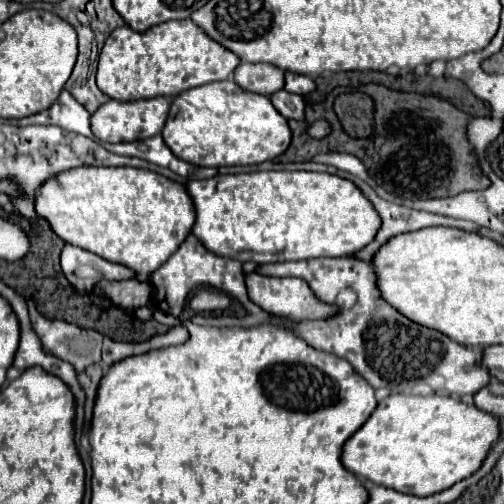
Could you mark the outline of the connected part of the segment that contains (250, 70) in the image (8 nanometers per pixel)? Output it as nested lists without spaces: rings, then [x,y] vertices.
[[[240,64],[234,72],[234,80],[248,92],[272,96],[284,88],[284,70],[272,64]]]

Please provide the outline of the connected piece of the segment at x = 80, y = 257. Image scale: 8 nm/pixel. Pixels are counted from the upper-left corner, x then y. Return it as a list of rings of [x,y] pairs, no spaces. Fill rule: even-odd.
[[[66,244],[62,250],[62,270],[66,278],[74,284],[76,290],[86,290],[100,280],[132,280],[136,272],[122,266],[108,262],[88,250],[76,248]]]

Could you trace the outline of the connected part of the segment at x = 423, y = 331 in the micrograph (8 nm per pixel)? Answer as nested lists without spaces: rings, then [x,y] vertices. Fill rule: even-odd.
[[[358,258],[344,260],[302,260],[296,264],[262,264],[256,268],[262,276],[296,276],[304,278],[314,290],[316,298],[326,304],[334,304],[336,296],[344,288],[356,290],[356,306],[352,310],[316,322],[300,322],[296,332],[308,340],[314,348],[328,350],[340,358],[346,358],[356,372],[360,372],[368,384],[378,388],[388,388],[390,394],[410,394],[410,396],[450,396],[468,406],[474,406],[473,394],[484,384],[490,384],[490,372],[482,364],[482,350],[462,346],[438,330],[430,330],[408,320],[394,306],[390,306],[380,290],[378,276],[372,262]]]

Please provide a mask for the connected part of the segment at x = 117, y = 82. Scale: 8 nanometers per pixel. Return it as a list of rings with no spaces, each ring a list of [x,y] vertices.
[[[190,18],[170,20],[160,26],[152,26],[144,32],[136,32],[130,26],[116,28],[100,54],[98,62],[98,88],[114,100],[140,100],[156,96],[178,96],[184,90],[226,80],[240,58],[212,40]]]

